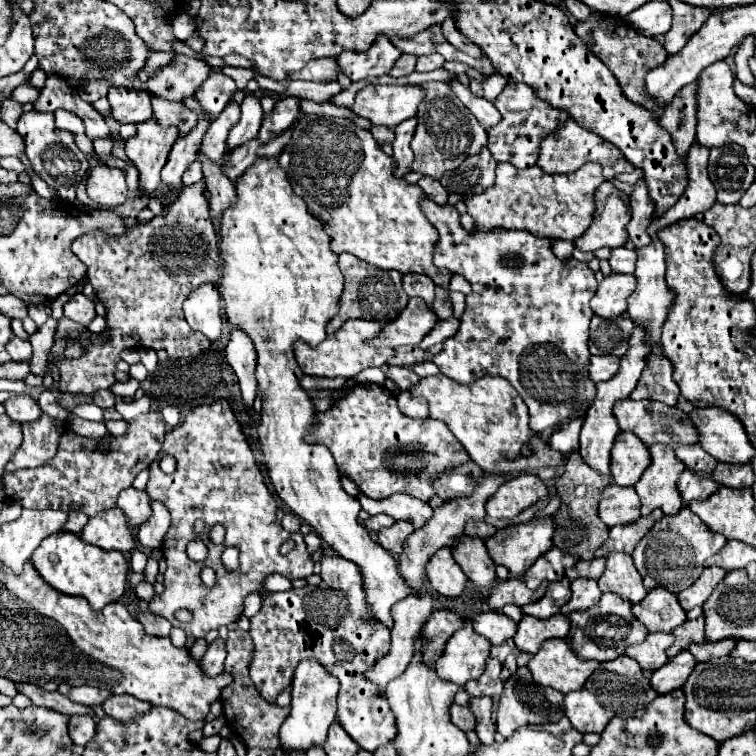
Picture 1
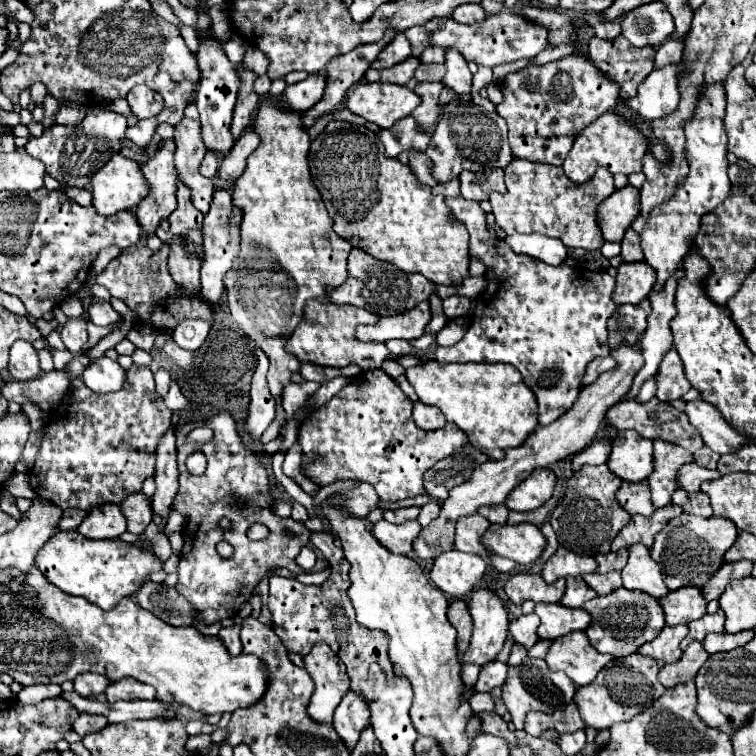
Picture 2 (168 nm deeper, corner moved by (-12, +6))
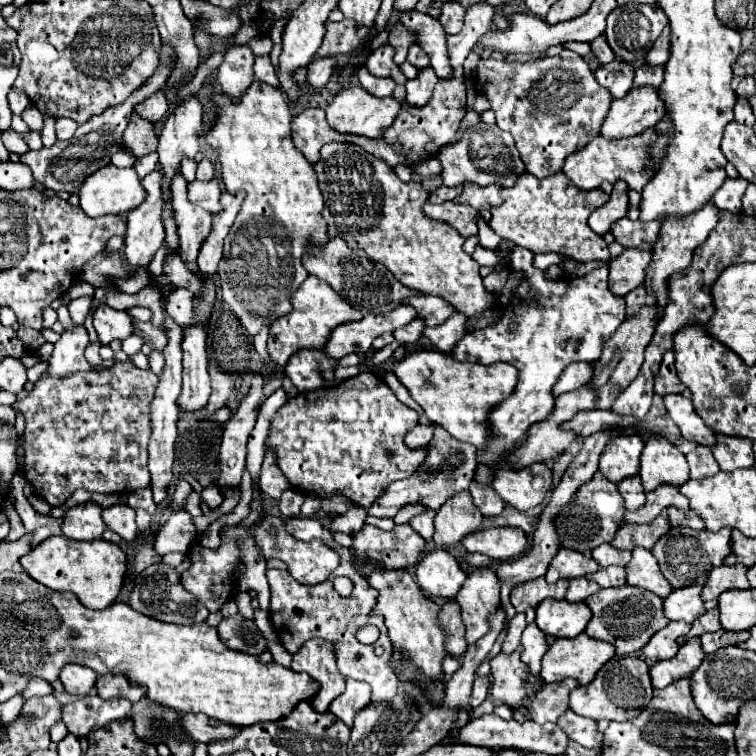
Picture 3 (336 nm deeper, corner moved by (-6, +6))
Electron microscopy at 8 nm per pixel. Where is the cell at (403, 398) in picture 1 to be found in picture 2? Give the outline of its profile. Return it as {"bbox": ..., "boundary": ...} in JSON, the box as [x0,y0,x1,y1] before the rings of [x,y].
{"bbox":[412,402,446,430],"boundary":[[[414,402],[412,416],[414,416],[414,422],[422,430],[436,430],[436,428],[442,428],[446,424],[444,414],[440,410],[436,410],[436,406],[428,406],[424,402]]]}

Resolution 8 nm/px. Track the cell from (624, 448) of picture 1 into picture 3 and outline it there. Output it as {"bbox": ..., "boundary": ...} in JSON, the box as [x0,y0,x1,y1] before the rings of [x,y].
{"bbox":[600,434,644,484],"boundary":[[[636,434],[616,436],[608,442],[600,458],[600,472],[614,484],[626,476],[634,476],[640,470],[640,454],[644,440]]]}

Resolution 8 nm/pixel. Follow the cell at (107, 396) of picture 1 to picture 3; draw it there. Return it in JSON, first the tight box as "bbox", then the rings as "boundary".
{"bbox":[84,340,102,370],"boundary":[[[96,340],[96,342],[90,342],[90,344],[86,346],[86,354],[84,354],[86,360],[92,364],[94,370],[102,370],[102,366],[100,366],[100,364],[102,364],[102,358],[98,356],[98,350],[100,350],[100,342]]]}

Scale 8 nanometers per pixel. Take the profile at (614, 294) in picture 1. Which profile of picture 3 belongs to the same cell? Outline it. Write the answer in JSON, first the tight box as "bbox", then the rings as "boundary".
{"bbox":[610,246,652,296],"boundary":[[[650,246],[624,248],[624,252],[610,260],[610,290],[618,296],[626,296],[630,290],[640,286],[646,278],[646,266],[652,260]]]}

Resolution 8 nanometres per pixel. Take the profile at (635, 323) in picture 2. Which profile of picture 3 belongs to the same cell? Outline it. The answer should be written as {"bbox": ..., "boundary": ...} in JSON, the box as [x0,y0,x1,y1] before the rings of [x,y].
{"bbox":[626,286,654,316],"boundary":[[[638,286],[638,290],[632,290],[630,294],[626,294],[626,312],[628,316],[632,316],[634,312],[638,312],[644,304],[654,304],[654,298],[650,298],[650,294],[646,294],[644,286]]]}

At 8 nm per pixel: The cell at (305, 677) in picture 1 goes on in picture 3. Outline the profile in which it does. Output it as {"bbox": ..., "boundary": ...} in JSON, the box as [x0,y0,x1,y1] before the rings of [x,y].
{"bbox":[292,638,346,712],"boundary":[[[312,638],[296,654],[292,654],[292,666],[296,672],[310,674],[316,682],[322,684],[322,690],[310,702],[314,710],[326,712],[330,702],[342,694],[346,688],[344,676],[336,668],[334,644],[328,640]]]}

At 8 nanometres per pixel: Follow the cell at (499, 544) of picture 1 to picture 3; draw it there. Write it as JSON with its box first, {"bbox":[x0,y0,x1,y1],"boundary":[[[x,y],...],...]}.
{"bbox":[462,526,526,560],"boundary":[[[498,526],[488,530],[476,530],[462,538],[462,546],[468,552],[480,552],[494,560],[512,560],[526,550],[526,534],[520,528]]]}

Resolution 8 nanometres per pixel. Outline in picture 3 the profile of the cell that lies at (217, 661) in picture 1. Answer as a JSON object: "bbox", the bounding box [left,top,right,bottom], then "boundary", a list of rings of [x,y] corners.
{"bbox":[218,614,268,654],"boundary":[[[234,614],[228,618],[222,618],[218,624],[218,634],[222,642],[232,648],[246,654],[262,654],[268,650],[264,634],[258,630],[254,620],[242,618],[242,614]]]}

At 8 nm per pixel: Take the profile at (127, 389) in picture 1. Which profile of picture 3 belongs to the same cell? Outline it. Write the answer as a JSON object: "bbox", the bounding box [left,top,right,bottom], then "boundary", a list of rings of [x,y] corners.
{"bbox":[122,334,144,356],"boundary":[[[132,334],[130,338],[126,338],[126,340],[122,342],[122,350],[124,350],[124,352],[130,356],[130,354],[140,352],[142,344],[144,344],[144,338],[142,338],[142,336],[138,336],[138,334]]]}

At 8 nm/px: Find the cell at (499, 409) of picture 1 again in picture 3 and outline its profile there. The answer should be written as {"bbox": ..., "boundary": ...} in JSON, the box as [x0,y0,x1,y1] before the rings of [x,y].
{"bbox":[392,350,518,448],"boundary":[[[438,350],[412,352],[396,362],[392,372],[408,388],[410,396],[420,404],[430,422],[442,426],[460,442],[470,442],[476,448],[482,448],[488,440],[486,418],[492,406],[508,398],[518,382],[518,370],[512,364],[468,364]]]}

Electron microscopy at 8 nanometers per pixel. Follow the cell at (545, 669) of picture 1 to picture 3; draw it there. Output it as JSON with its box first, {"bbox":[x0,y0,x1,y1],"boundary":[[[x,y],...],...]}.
{"bbox":[542,632,616,684],"boundary":[[[586,632],[576,638],[556,638],[542,660],[542,678],[546,682],[576,678],[580,684],[588,684],[612,658],[616,658],[614,646],[594,640]]]}

